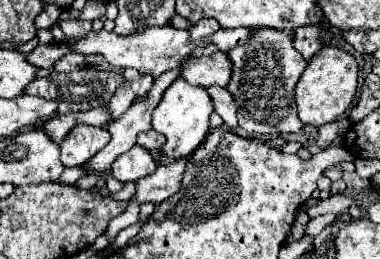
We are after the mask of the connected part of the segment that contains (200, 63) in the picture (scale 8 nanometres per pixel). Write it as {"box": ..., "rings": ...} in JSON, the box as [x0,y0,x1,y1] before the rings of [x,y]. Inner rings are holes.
{"box":[182,52,234,88],"rings":[[[214,52],[212,56],[186,58],[182,62],[182,78],[196,86],[222,86],[226,88],[232,78],[234,64],[224,52]]]}

